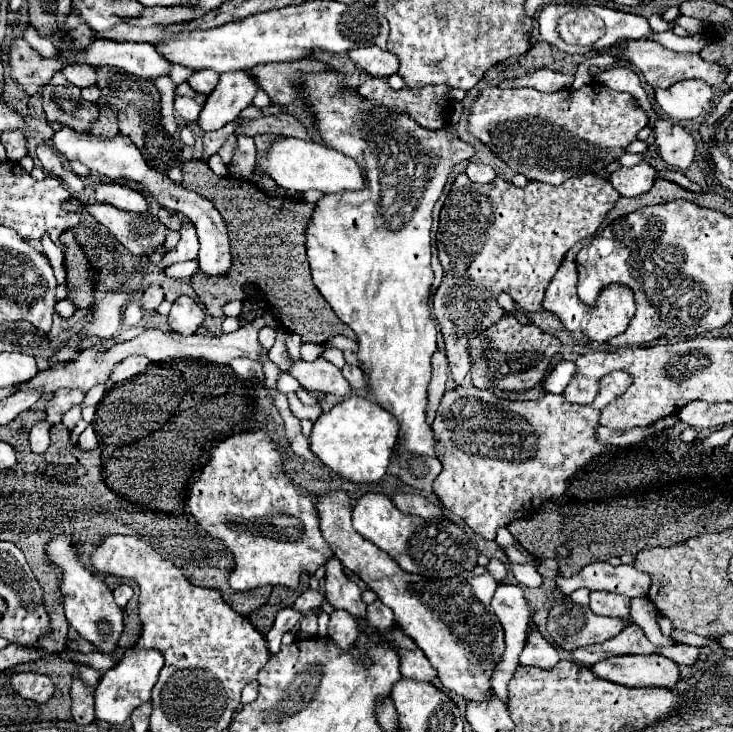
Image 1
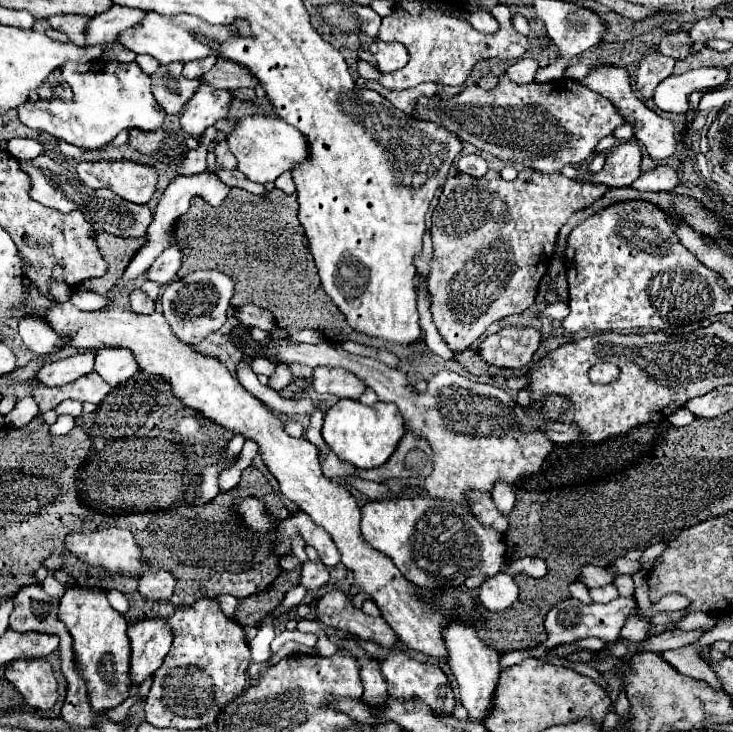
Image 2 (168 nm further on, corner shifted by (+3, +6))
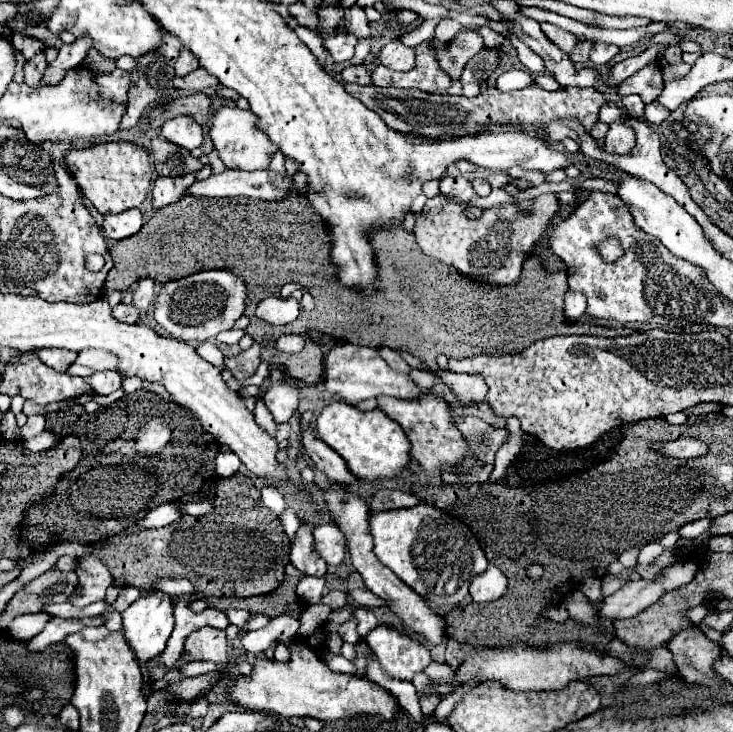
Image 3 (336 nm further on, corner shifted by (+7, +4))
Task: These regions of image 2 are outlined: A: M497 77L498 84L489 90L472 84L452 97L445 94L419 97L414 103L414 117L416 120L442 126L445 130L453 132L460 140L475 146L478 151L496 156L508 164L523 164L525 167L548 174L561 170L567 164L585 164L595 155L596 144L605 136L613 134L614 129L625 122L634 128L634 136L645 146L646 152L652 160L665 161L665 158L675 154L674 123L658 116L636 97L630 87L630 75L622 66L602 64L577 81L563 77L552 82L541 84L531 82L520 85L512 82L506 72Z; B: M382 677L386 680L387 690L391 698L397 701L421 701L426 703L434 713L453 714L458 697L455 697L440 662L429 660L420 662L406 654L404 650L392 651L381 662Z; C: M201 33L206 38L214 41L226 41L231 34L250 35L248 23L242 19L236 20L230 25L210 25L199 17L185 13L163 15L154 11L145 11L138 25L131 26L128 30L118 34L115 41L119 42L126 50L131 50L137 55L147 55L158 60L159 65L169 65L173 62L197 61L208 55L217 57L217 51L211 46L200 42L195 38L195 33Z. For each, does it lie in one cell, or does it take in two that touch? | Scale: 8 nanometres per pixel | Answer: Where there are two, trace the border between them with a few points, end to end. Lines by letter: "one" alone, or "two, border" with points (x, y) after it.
A: two, border (576, 81), (605, 96), (624, 122)
B: one
C: one

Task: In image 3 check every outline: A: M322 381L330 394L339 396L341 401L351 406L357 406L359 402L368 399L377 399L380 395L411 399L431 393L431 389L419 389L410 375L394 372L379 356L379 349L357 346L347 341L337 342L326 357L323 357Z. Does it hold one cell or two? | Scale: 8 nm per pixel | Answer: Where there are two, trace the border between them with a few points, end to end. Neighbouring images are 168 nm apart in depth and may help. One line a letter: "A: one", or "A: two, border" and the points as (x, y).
A: one

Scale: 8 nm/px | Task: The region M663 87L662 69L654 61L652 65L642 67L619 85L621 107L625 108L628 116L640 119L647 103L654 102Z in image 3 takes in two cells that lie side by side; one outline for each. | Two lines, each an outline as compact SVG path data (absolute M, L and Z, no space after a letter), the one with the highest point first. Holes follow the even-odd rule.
M654 61L652 65L642 67L638 72L622 81L618 92L622 97L626 95L641 96L645 103L650 103L660 95L663 87L662 69L657 61Z
M626 95L622 97L621 107L625 108L628 116L642 118L647 103L638 95Z

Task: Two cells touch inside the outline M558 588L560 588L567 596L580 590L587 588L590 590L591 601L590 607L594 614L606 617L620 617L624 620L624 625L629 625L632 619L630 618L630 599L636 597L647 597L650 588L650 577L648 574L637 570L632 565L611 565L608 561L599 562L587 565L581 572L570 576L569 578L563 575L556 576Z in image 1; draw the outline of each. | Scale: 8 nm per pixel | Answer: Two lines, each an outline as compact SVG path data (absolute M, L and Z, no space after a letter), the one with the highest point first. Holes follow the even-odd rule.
M608 561L587 565L581 572L570 576L556 576L558 588L567 596L587 588L590 591L600 590L622 594L629 599L647 597L650 588L648 574L637 570L632 565L611 565Z
M593 590L590 592L590 607L594 614L606 617L620 617L624 620L624 625L629 625L630 618L630 599L622 594Z

